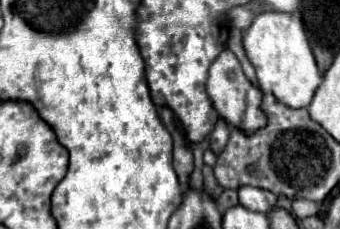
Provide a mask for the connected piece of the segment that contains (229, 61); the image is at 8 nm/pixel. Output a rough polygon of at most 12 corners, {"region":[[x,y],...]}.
{"region":[[230,49],[212,63],[206,91],[218,115],[246,135],[266,127],[264,91]]}

